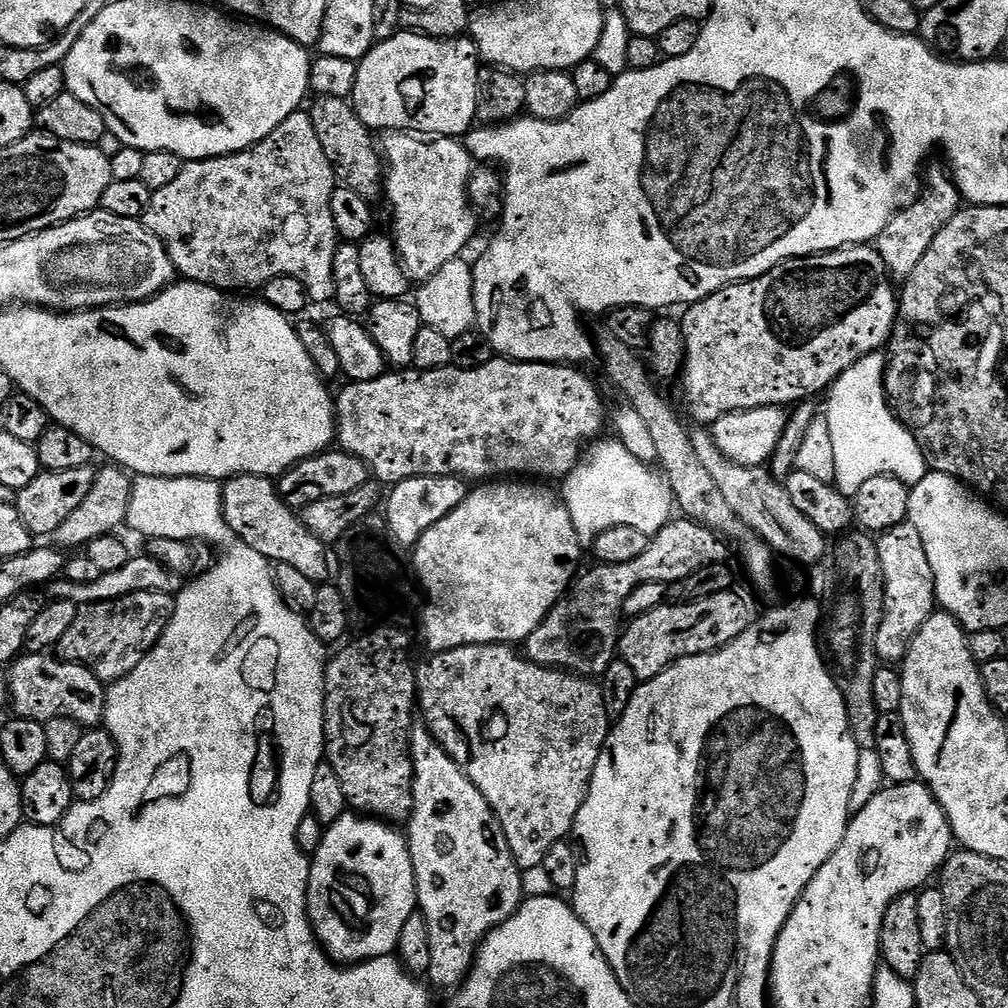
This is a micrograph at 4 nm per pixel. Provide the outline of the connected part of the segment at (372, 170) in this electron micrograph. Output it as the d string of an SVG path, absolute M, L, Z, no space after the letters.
M321 96L313 101L310 115L314 122L314 134L318 134L322 150L326 150L326 158L336 172L337 181L343 187L354 190L354 194L362 194L362 198L370 202L381 199L386 164L377 141L376 144L372 141L373 133L364 125L362 118L358 118L348 100Z

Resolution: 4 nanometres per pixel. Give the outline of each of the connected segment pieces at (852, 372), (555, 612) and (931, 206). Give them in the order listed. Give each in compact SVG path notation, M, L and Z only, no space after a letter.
M883 351L872 352L857 364L851 364L827 393L830 435L834 442L836 489L846 497L862 490L862 482L875 476L893 476L909 486L922 482L930 469L924 461L924 451L914 434L896 418L888 407L884 395L884 369L886 356Z
M673 518L666 526L662 526L662 530L658 530L656 536L649 539L646 550L642 550L638 558L621 564L597 563L596 568L582 573L577 580L575 577L567 593L561 596L559 602L548 612L544 623L540 624L538 630L534 630L534 634L530 634L528 639L523 641L523 651L529 660L533 660L535 664L543 664L546 668L571 670L585 678L599 678L603 676L606 666L610 666L610 662L617 659L618 645L622 635L620 612L622 616L628 599L632 597L633 590L643 584L669 582L668 580L678 582L694 574L694 570L704 568L706 565L725 563L729 559L728 552L730 556L729 545L709 528L691 518Z
M943 167L930 168L923 173L922 187L916 199L892 216L886 230L882 230L882 234L878 234L874 241L876 253L882 258L882 262L886 262L888 275L900 282L914 274L914 266L922 262L926 250L930 250L930 242L934 242L942 226L946 226L950 218L958 215L962 207L960 189L956 187L951 175Z

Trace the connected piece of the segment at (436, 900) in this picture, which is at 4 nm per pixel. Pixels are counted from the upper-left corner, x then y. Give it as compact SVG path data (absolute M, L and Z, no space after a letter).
M413 727L410 735L412 737L412 765L414 766L414 778L412 779L414 802L412 803L412 815L406 821L406 839L414 866L418 911L426 918L426 930L430 930L430 970L427 979L432 980L431 987L433 989L448 988L447 990L452 990L463 981L469 970L472 969L472 963L476 960L476 949L479 948L485 936L493 932L502 922L506 922L520 909L521 903L525 899L522 878L520 877L522 870L514 862L514 854L510 854L506 834L502 834L502 826L498 822L494 810L488 805L486 798L482 798L482 790L478 790L478 786L474 786L474 782L470 782L470 778L466 778L466 774L458 766L458 762L454 762L454 758L450 758L450 754L446 754L444 747L432 737L427 727Z

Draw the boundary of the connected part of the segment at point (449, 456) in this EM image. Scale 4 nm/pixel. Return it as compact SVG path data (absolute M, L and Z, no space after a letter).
M493 358L490 362L486 362L486 366L477 368L449 366L429 372L388 370L383 376L370 382L348 382L345 385L334 400L336 440L343 451L361 456L368 463L369 473L384 486L391 486L400 480L415 476L459 476L469 482L492 482L497 478L535 478L540 482L552 482L548 480L560 482L576 469L586 449L601 435L599 432L604 428L604 400L600 397L595 382L584 373L584 370L567 364L533 364L522 360Z

